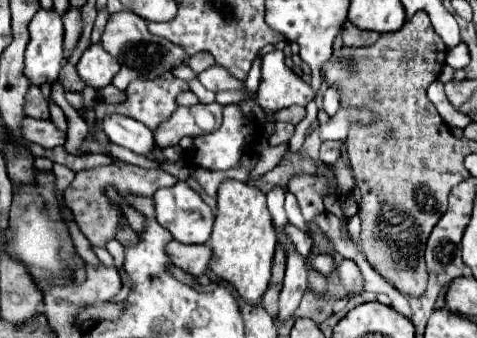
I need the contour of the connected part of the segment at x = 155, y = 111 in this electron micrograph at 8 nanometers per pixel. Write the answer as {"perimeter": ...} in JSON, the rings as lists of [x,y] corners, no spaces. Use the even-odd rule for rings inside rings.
{"perimeter":[[[164,73],[160,77],[156,77],[154,81],[132,81],[132,85],[128,85],[126,93],[128,93],[128,101],[122,103],[122,105],[108,105],[108,103],[102,103],[102,101],[96,101],[96,117],[98,117],[98,125],[96,125],[96,139],[100,143],[108,143],[106,135],[102,133],[102,125],[100,121],[110,115],[110,113],[122,113],[122,115],[128,115],[128,117],[134,117],[138,121],[142,121],[146,127],[150,129],[156,129],[162,121],[166,121],[176,109],[176,95],[186,91],[188,89],[188,83],[182,81],[182,79],[176,79],[172,73]]]}

